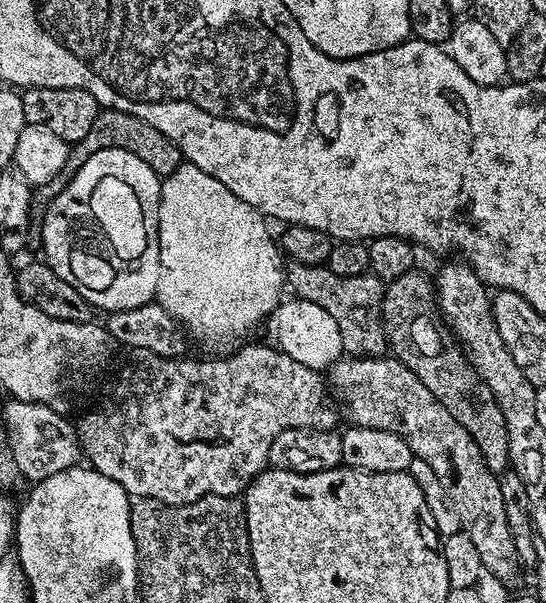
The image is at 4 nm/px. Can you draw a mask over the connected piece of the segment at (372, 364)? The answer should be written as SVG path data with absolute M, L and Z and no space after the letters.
M344 355L329 370L329 389L334 400L341 403L342 412L351 425L377 427L381 431L401 435L401 439L409 443L412 454L433 467L460 522L465 523L466 533L477 546L481 563L488 574L492 573L499 581L507 581L521 569L519 556L509 535L509 523L505 519L499 477L485 467L485 459L468 431L449 415L409 367L403 366L391 355Z

